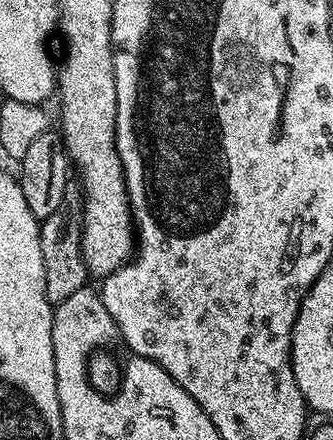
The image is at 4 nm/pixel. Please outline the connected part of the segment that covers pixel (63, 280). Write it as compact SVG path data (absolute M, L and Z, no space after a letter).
M71 183L65 189L63 199L55 211L41 226L41 250L43 251L43 271L45 272L45 294L50 305L56 307L63 299L75 295L75 291L86 288L91 274L81 250L81 224L85 221L85 198L80 184Z

